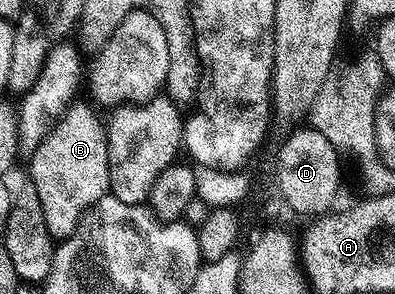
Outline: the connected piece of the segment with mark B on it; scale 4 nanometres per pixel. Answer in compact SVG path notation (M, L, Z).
M75 100L31 153L28 181L40 195L44 223L48 223L48 231L55 239L70 237L80 229L84 214L110 193L106 121L92 106Z

